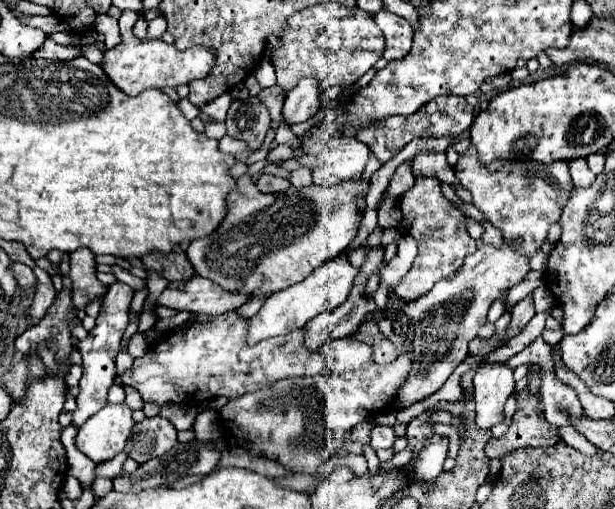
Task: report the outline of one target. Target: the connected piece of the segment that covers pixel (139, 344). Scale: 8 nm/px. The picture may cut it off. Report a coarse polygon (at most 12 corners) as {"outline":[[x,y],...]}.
{"outline":[[135,333],[129,341],[129,353],[143,357],[149,349],[145,333]]}

